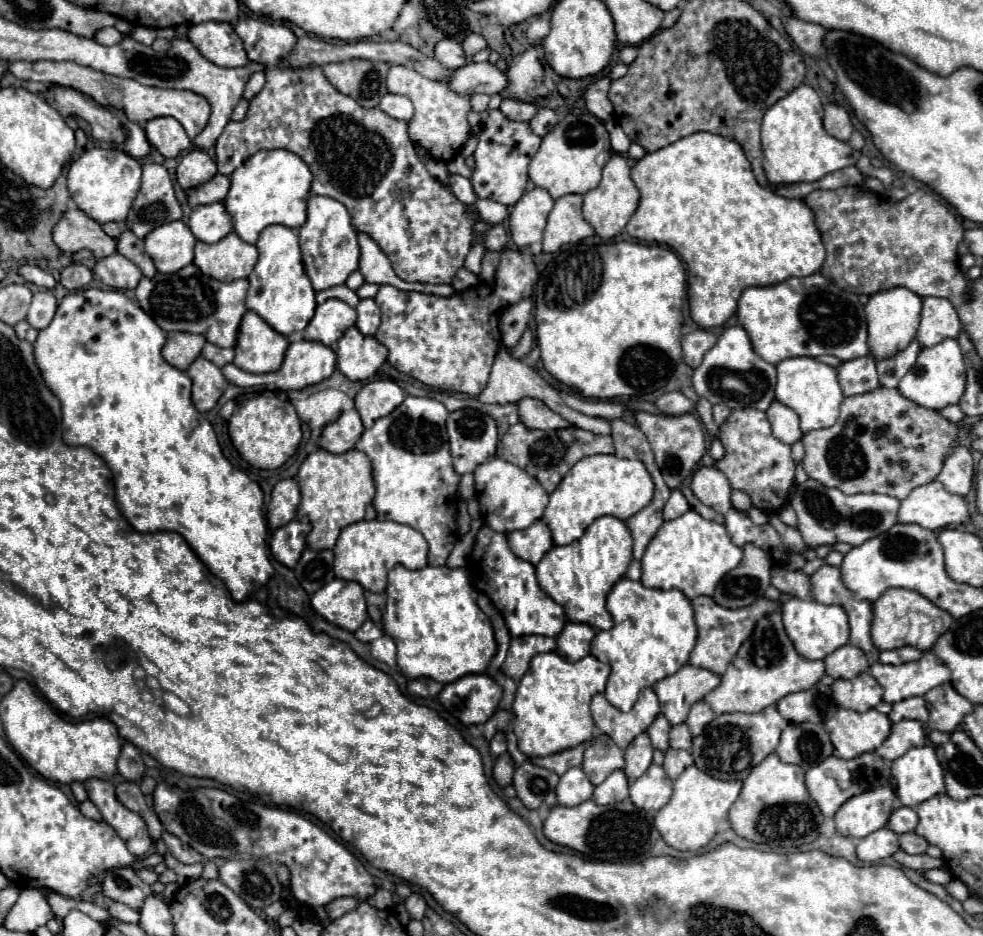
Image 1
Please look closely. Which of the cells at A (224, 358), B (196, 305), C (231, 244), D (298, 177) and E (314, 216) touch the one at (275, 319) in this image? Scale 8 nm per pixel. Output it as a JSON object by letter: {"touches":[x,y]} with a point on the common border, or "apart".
{"A":"apart","B":{"touches":[246,294]},"C":{"touches":[256,261]},"D":{"touches":[271,225]},"E":{"touches":[303,263]}}

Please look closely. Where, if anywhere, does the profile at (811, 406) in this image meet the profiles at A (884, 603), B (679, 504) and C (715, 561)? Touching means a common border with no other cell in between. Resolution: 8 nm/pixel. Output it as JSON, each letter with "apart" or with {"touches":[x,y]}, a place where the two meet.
{"A":"apart","B":"apart","C":"apart"}

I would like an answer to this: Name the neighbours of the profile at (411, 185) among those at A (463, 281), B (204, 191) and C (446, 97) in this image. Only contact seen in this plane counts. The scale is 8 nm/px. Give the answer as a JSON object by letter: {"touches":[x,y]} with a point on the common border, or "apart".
{"A":{"touches":[454,275]},"B":{"touches":[224,174]},"C":{"touches":[409,135]}}

